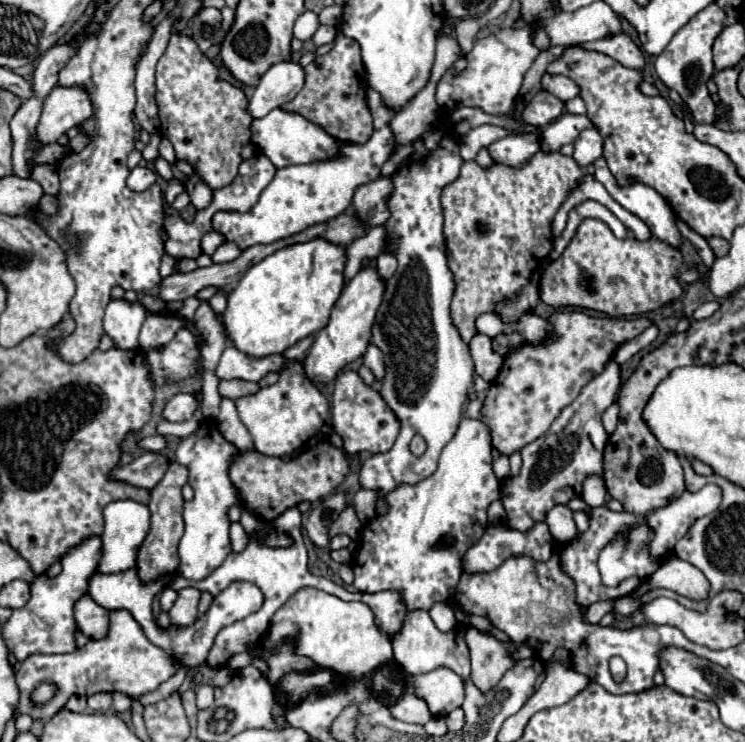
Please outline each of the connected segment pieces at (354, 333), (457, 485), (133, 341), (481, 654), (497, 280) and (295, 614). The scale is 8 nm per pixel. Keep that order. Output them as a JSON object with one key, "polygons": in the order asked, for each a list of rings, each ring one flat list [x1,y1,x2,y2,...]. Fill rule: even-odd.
{"polygons":[[[363,268,345,286,343,294,331,310,327,326,317,332,317,338,303,360,303,370,309,382,329,384,331,380,335,380,343,366,363,356,363,352,367,350,367,342,371,340,371,324,375,322,375,312,379,308,379,300,383,298,383,288,385,284,379,284,379,280,375,280,375,268]],[[461,420,457,434,441,452,437,470,415,486,403,484,391,492,391,496,387,496,389,512,371,520,369,528,363,530,363,548,353,560,353,586,359,592,369,594,381,590,397,590,407,610,429,610,437,602,453,600,455,584,461,576,461,560,487,528,487,506,501,498,501,482,495,478,491,462,491,434,487,432,487,426,481,420]],[[111,300,107,304,107,312,105,312,105,318,103,318,105,334,113,340,113,344,117,348,135,350,135,348,139,348,139,340,137,338,139,338,139,330,141,330,141,324,143,324,145,316,147,316,147,310,141,304,137,304,137,302,129,304,125,300]],[[475,626,467,628,465,642,471,654,471,680,483,694,487,694,515,664,511,658,515,644,503,644,493,636,479,632]],[[537,152,521,170,507,168,505,164,493,164,491,168,479,168,477,162,465,162,457,180,447,184,441,192,441,206,445,214,445,240,449,268,455,276,455,296,451,302,451,316,457,324,461,338,469,342,475,336,475,318,485,312,495,312,499,300,515,296,525,286,539,266,543,256,551,252,551,220,557,208,567,198,567,192,575,188,583,176,573,158,561,152]],[[315,588,299,590,271,620,265,646,275,646,285,636,297,640,297,652,341,672,343,676,365,676,393,658,389,636,379,630,371,608,365,602,343,602,337,596]]]}

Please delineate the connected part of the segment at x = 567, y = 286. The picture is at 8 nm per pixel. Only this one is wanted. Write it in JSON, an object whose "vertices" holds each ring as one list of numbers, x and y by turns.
{"vertices":[[585,218,563,254,545,268,539,282,539,296,555,308,587,308,611,318,649,314,681,296,683,288,677,280,681,262,681,252,661,240,619,240,601,220]]}

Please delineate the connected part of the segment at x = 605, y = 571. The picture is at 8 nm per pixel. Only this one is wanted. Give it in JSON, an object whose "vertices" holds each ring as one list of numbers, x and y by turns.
{"vertices":[[647,524,629,526,619,532,599,554,599,572,605,586,619,586,625,578,637,576,641,580,661,566,661,560,653,558,649,544,655,532]]}

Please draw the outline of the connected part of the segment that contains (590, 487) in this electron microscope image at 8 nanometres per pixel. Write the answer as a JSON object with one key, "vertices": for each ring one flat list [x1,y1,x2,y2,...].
{"vertices":[[587,476,583,482,583,490,581,490,581,498,591,506,603,506,605,504,605,484,601,476]]}

